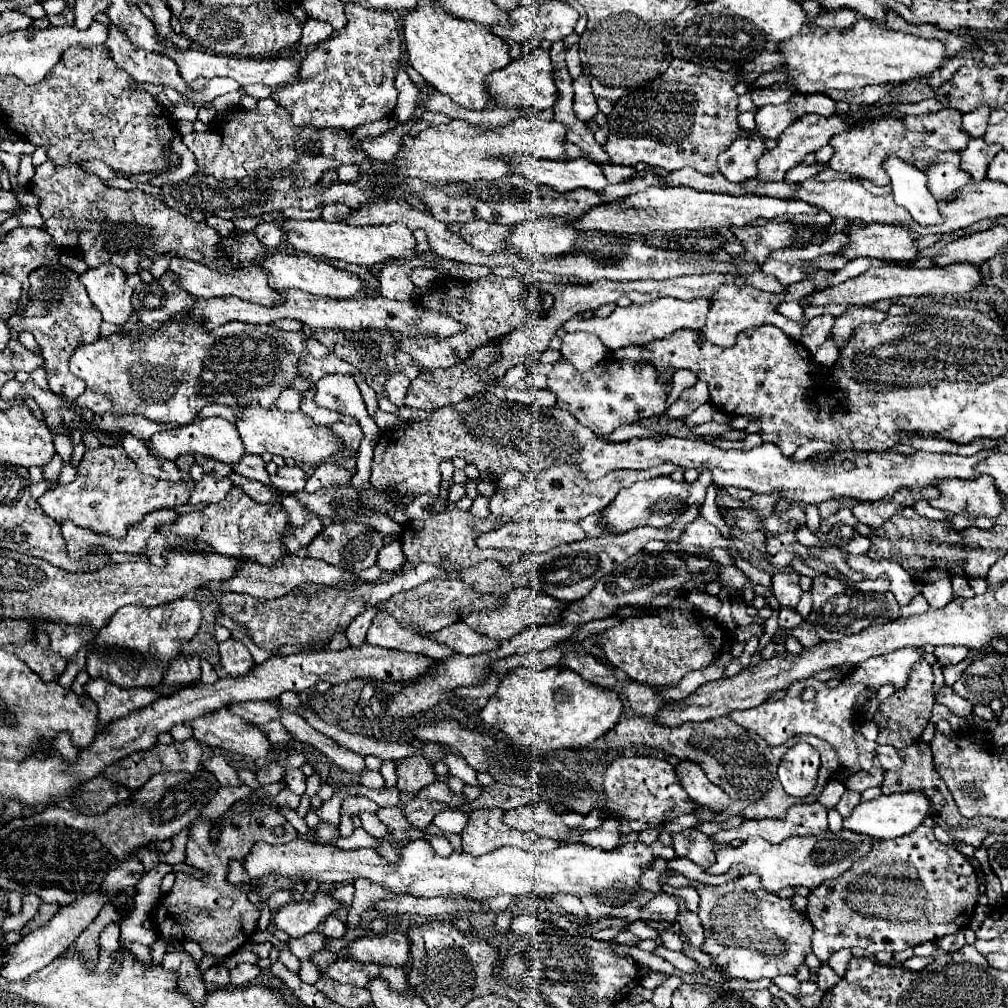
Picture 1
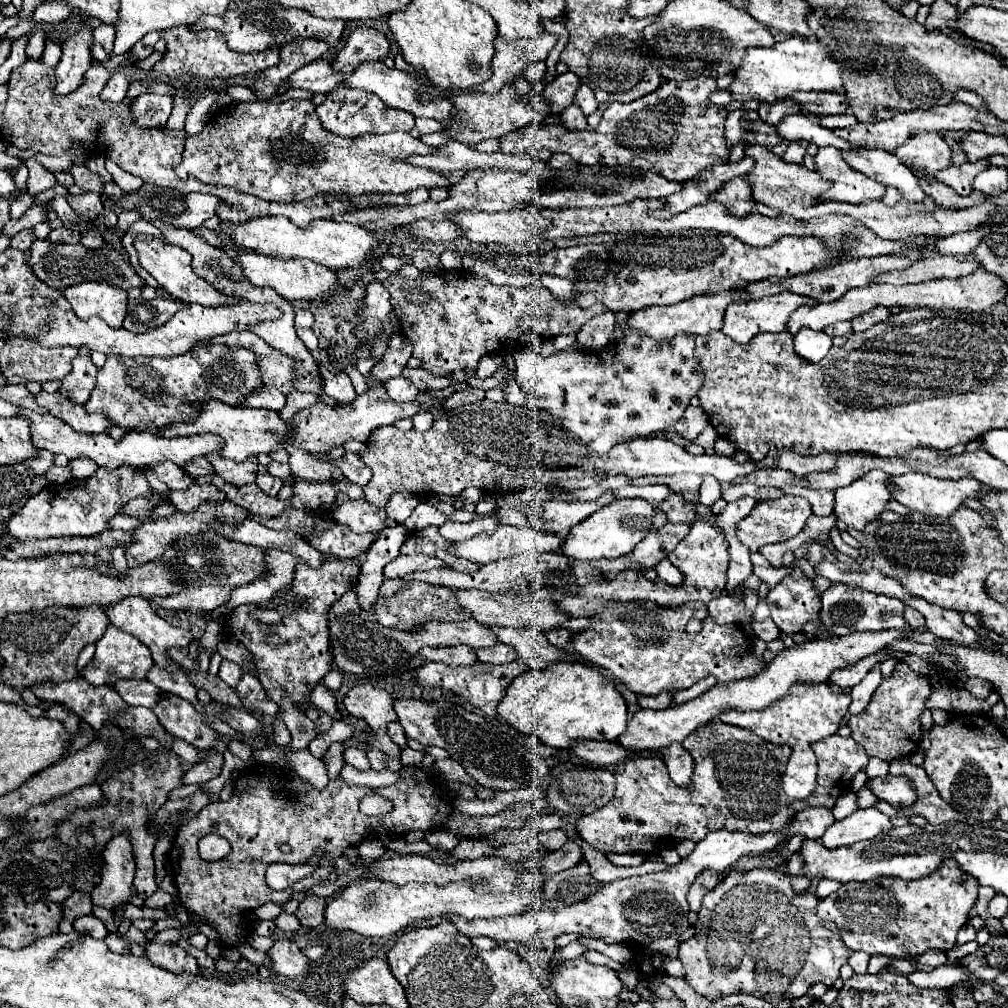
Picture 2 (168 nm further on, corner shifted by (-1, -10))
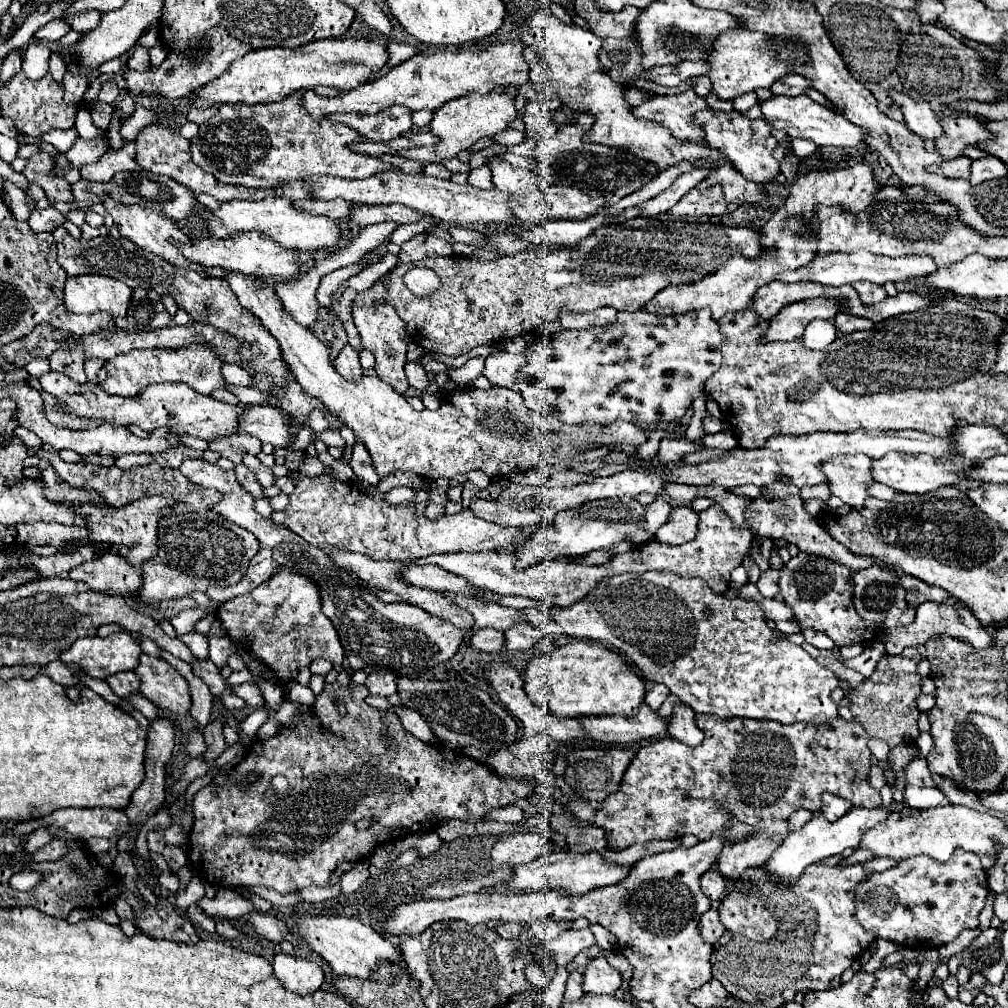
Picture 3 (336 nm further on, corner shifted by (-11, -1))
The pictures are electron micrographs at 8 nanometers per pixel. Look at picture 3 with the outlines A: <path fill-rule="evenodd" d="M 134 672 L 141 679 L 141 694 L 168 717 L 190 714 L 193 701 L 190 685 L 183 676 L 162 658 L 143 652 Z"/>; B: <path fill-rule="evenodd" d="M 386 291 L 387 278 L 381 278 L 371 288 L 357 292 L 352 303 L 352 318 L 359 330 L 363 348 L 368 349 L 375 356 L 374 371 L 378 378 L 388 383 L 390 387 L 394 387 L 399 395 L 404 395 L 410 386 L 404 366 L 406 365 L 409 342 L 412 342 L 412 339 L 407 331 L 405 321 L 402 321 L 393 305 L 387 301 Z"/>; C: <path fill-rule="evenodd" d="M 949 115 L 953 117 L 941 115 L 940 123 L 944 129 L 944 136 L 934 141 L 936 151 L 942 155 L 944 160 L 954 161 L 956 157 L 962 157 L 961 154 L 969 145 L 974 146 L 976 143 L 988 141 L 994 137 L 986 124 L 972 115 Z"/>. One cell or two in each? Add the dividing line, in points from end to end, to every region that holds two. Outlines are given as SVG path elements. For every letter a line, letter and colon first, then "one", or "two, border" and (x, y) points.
A: one
B: one
C: one

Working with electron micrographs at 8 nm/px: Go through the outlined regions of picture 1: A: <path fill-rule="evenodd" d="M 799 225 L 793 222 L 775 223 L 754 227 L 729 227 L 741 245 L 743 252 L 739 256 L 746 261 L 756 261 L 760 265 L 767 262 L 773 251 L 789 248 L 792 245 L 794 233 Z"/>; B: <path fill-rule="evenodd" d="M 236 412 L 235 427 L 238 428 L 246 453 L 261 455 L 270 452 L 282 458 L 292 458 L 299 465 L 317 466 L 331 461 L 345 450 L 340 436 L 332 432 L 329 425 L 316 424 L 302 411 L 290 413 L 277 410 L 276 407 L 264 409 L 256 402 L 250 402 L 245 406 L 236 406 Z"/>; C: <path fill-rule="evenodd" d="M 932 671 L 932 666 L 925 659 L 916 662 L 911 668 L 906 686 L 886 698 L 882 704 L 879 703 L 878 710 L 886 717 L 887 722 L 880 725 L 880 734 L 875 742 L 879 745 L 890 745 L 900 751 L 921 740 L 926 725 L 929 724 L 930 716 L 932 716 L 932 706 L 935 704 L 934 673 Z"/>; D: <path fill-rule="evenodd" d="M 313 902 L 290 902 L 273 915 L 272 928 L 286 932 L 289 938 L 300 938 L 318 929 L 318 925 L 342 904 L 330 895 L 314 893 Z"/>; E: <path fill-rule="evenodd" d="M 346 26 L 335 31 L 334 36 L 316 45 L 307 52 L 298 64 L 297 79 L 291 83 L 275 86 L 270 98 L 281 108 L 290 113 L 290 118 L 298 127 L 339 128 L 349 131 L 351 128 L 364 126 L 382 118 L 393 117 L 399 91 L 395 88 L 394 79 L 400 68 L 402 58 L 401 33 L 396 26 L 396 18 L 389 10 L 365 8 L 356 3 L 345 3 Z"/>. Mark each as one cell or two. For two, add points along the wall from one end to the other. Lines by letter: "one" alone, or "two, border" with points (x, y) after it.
A: one
B: one
C: one
D: one
E: one

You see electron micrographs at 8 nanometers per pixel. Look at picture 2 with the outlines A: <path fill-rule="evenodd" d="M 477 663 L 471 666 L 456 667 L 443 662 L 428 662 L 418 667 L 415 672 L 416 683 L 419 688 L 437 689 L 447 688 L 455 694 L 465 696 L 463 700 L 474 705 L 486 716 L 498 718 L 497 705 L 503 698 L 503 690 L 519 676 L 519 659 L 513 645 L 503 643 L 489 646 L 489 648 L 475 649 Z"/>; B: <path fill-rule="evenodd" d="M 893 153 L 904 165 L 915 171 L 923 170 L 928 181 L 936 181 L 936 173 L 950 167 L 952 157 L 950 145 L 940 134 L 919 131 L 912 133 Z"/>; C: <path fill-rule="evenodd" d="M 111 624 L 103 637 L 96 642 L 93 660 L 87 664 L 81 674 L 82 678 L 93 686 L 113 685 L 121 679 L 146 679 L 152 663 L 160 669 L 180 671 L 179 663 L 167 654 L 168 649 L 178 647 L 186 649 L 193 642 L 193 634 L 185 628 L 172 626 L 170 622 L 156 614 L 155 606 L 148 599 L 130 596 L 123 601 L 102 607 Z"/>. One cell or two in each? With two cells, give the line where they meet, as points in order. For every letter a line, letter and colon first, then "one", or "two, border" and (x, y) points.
A: two, border (477, 661), (489, 664), (501, 664), (514, 660), (518, 662)
B: one
C: two, border (111, 624), (135, 635), (148, 648), (150, 659), (153, 662)

